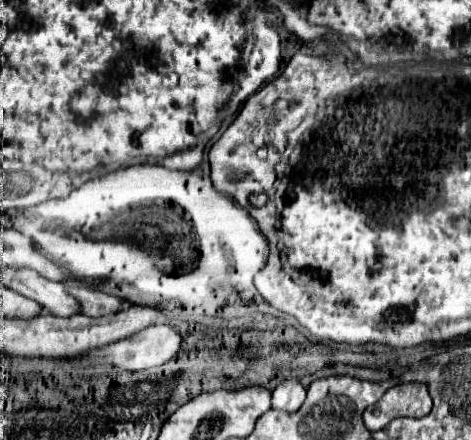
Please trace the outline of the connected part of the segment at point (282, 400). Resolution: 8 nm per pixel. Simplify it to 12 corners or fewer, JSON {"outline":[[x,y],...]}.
{"outline":[[284,381],[272,391],[272,407],[298,411],[306,399],[300,381]]}

